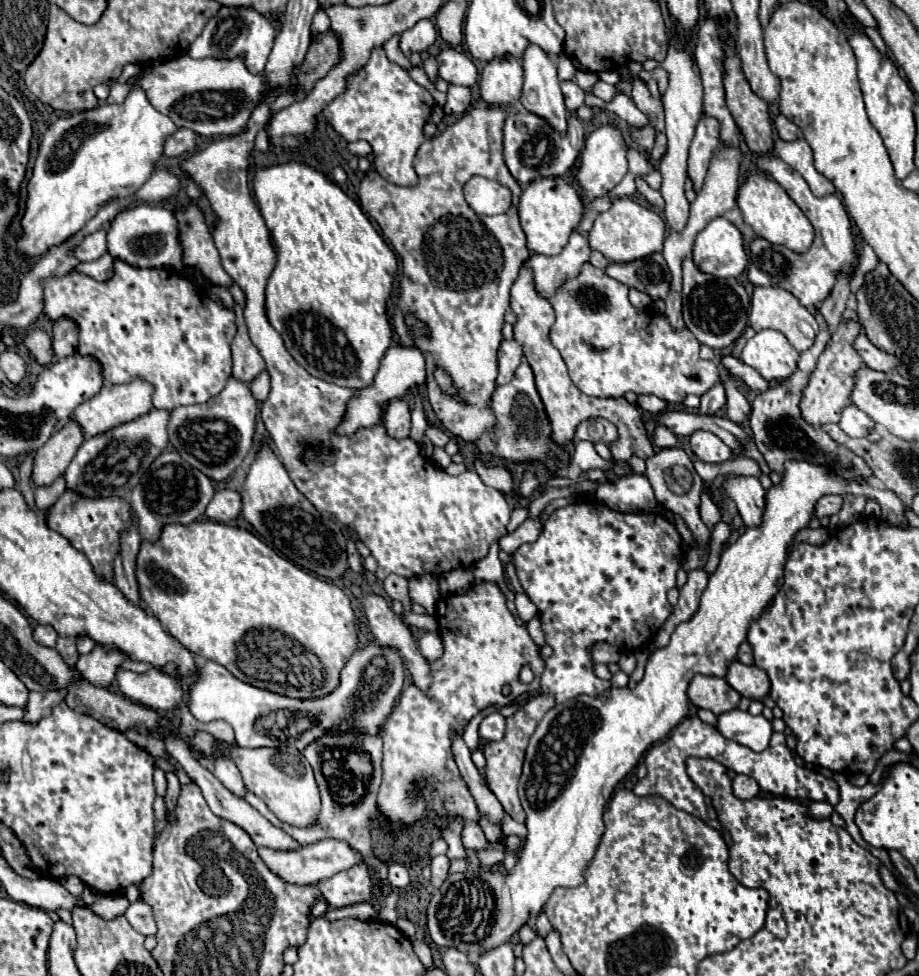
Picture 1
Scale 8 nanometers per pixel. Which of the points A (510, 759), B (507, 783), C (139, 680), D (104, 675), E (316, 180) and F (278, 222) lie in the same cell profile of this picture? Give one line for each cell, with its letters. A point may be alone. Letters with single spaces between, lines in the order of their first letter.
A B
C
D
E F

